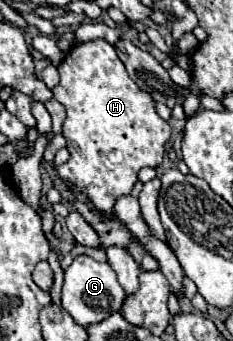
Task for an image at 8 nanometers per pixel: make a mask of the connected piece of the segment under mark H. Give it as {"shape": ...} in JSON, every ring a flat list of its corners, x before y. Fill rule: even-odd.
{"shape":[[93,40,87,44,75,44,69,54,59,64,61,82,53,88,53,98,59,100,67,116,63,120,63,136,67,140,67,150,71,158,57,168,57,176,71,186,77,186,99,210,111,210,115,198,129,194,137,182,137,172,145,166,159,166,165,154,165,144,171,136,171,126,155,112,153,98,139,90,139,86,129,78,123,62,115,54,115,48,105,40]]}

